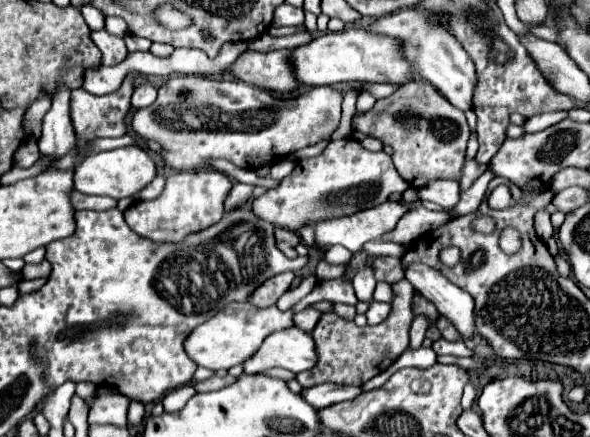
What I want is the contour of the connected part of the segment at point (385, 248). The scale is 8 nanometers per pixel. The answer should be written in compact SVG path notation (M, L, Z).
M374 240L367 242L363 248L363 251L367 252L370 256L393 256L402 258L404 249L401 245L392 242L382 242L379 240Z

